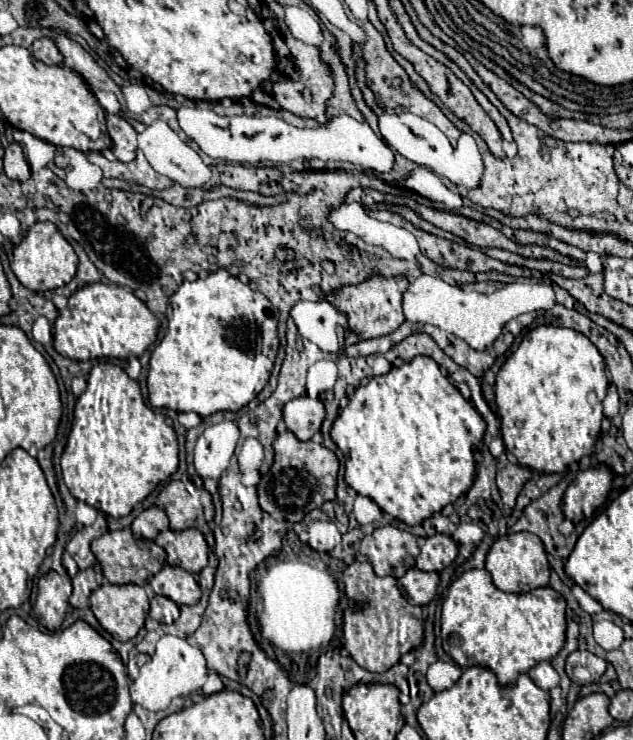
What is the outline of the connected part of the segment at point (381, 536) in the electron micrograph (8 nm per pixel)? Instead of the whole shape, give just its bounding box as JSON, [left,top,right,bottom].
[360,525,420,579]

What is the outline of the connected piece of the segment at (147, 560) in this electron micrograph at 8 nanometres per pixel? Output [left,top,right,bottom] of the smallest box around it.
[92,529,166,585]

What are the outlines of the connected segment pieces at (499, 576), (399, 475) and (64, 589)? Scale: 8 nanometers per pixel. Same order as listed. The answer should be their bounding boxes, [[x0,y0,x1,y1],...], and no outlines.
[[486,533,550,593],[330,357,486,525],[33,571,72,631]]

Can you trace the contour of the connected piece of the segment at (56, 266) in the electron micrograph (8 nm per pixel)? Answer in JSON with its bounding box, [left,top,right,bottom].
[10,221,78,291]

